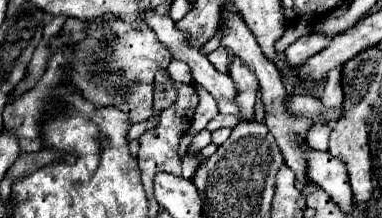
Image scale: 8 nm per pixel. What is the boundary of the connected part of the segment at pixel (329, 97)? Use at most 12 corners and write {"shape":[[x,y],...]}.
{"shape":[[343,66],[327,74],[321,98],[327,108],[343,104]]}

